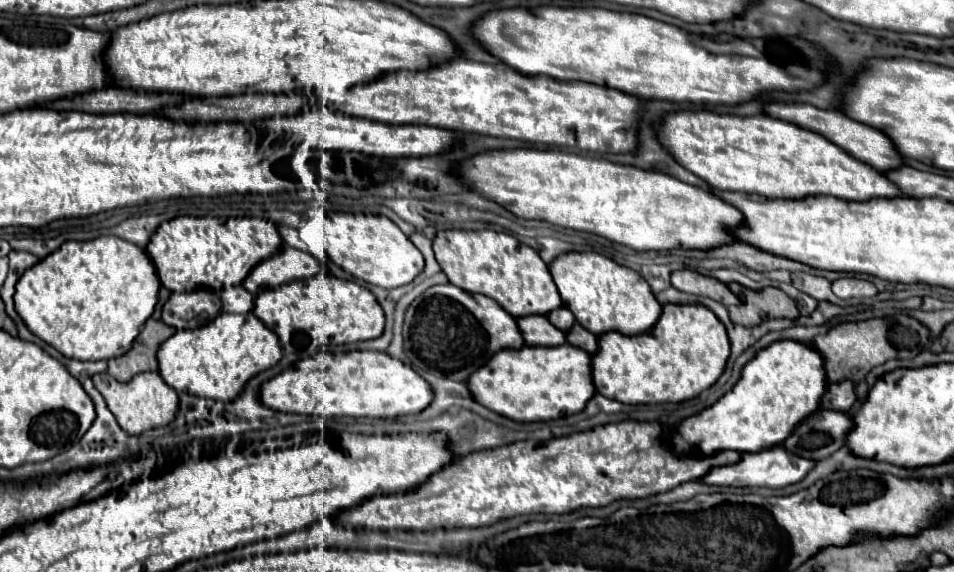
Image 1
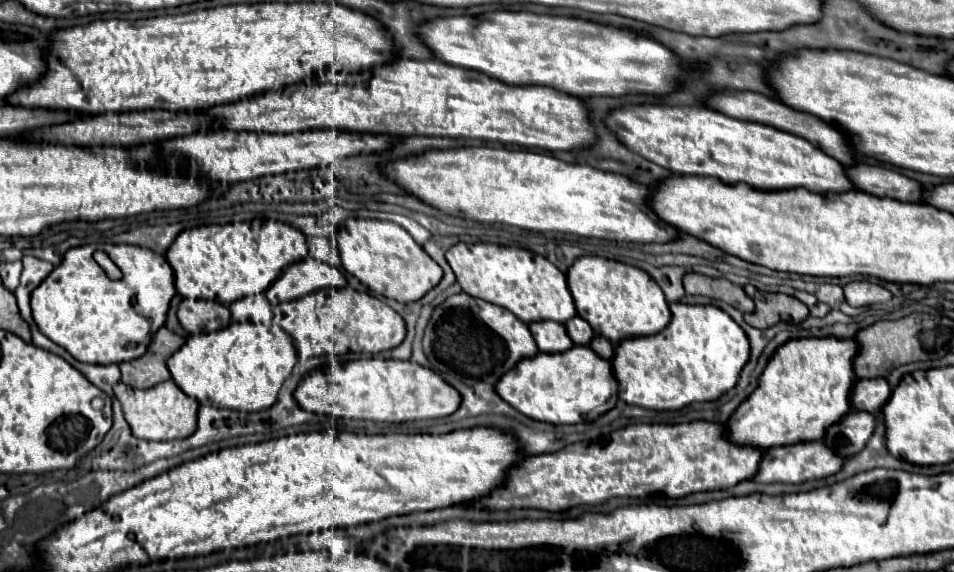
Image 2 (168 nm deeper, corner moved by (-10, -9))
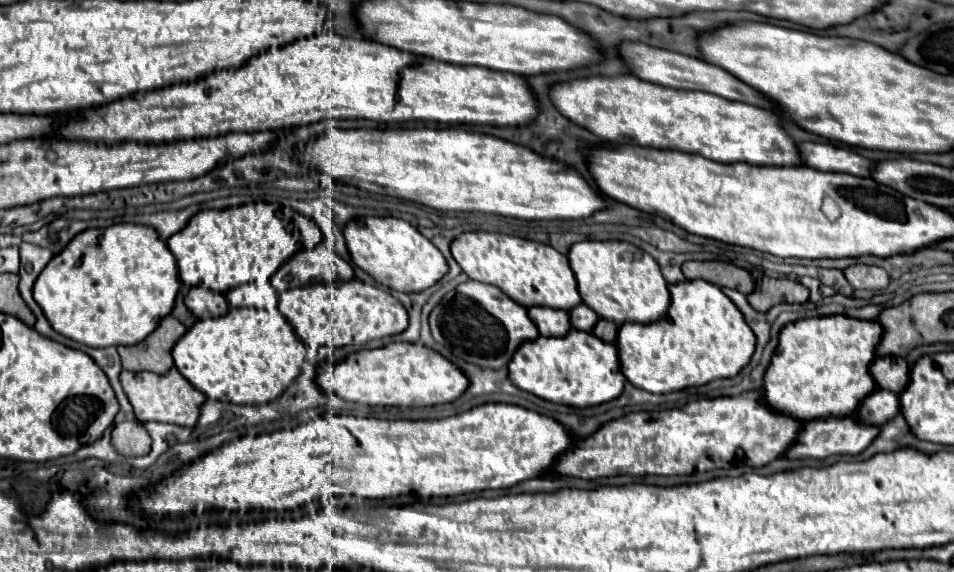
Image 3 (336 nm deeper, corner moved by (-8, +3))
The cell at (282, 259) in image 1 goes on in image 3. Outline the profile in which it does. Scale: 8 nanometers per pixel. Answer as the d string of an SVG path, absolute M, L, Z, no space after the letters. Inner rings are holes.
M316 246L312 250L302 250L286 260L276 274L270 278L274 290L284 292L296 286L306 286L318 280L352 280L354 270L338 254Z

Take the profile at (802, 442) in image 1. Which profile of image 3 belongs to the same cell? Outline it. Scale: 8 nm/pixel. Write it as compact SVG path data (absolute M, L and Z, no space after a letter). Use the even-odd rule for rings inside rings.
M874 390L856 410L854 418L860 424L866 426L882 426L886 420L890 420L894 414L898 414L898 396L886 390Z

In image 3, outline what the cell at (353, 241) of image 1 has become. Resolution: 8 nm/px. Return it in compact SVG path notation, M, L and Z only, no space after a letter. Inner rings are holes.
M362 216L352 218L342 228L346 248L356 266L370 274L378 284L396 292L422 292L436 284L446 272L448 264L442 252L424 238L416 228L394 216Z

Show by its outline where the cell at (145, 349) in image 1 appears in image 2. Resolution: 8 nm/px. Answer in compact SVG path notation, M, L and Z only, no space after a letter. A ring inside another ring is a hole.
M166 326L156 332L152 338L152 344L148 346L148 352L132 362L122 362L122 382L132 388L152 388L160 382L166 382L170 376L170 370L166 366L166 360L184 344L186 340Z

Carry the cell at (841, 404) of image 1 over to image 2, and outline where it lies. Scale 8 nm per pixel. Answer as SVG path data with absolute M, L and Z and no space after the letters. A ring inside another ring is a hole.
M886 378L858 380L852 390L852 408L866 410L866 412L878 412L888 402L890 394L892 394L892 388Z

